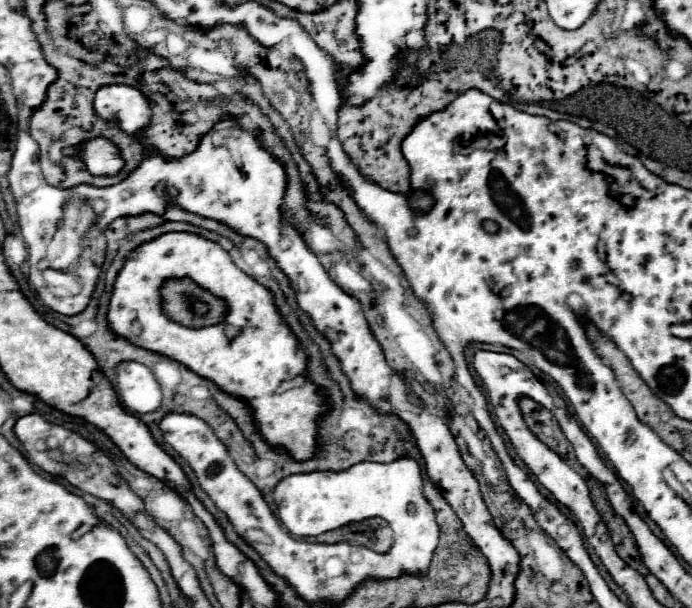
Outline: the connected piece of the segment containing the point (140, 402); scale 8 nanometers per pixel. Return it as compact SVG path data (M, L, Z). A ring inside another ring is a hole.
M138 362L121 363L117 378L116 391L126 409L134 413L150 413L160 407L162 391L148 367Z

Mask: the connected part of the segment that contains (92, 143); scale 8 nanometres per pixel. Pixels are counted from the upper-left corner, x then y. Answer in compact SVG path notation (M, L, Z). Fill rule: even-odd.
M102 137L90 139L76 149L64 149L64 155L78 155L94 175L116 175L124 167L118 149Z

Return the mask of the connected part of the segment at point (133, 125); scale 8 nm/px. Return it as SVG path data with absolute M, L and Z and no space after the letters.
M104 85L94 95L94 111L100 119L118 121L126 135L136 135L150 125L152 109L146 95L130 85Z

